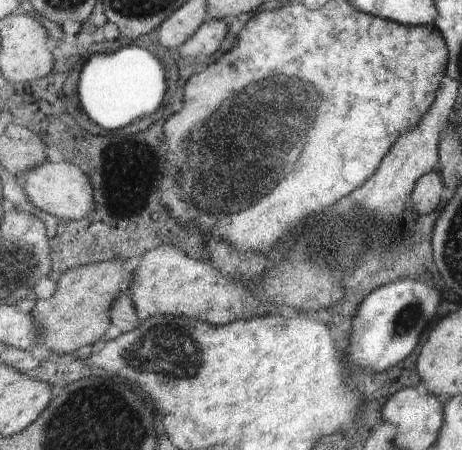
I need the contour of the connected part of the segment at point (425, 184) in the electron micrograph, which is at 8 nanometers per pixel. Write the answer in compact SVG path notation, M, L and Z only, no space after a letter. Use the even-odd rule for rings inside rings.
M436 170L420 176L413 188L409 209L415 210L415 214L431 214L436 210L435 207L441 204L439 193L442 186L442 180Z

